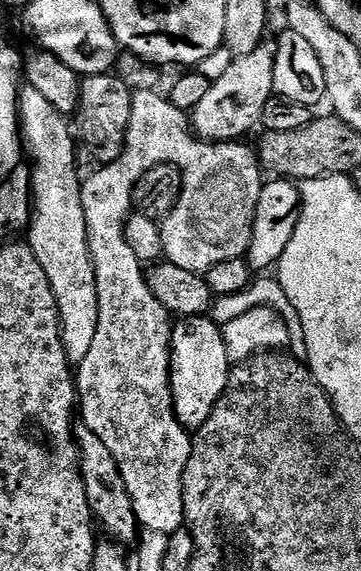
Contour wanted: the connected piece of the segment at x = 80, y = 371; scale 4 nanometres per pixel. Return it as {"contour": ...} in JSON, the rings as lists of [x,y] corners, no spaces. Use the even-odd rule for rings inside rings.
{"contour":[[[136,90],[132,94],[129,129],[127,130],[126,144],[123,146],[121,157],[113,163],[96,168],[95,170],[97,171],[95,173],[88,178],[86,176],[82,180],[82,209],[85,211],[86,237],[89,241],[90,259],[93,261],[94,276],[97,277],[99,316],[97,317],[97,334],[93,336],[93,346],[89,349],[89,354],[85,357],[85,361],[81,361],[77,365],[77,407],[81,412],[81,422],[89,425],[89,429],[93,429],[93,433],[97,433],[97,437],[101,437],[101,441],[105,441],[105,446],[109,448],[109,453],[113,453],[113,461],[117,461],[117,469],[121,469],[121,477],[125,477],[125,489],[129,489],[129,497],[133,501],[133,509],[135,510],[135,516],[139,518],[140,528],[156,530],[157,533],[169,536],[180,530],[185,523],[183,518],[183,478],[185,477],[185,465],[189,465],[189,457],[191,456],[192,436],[187,428],[181,425],[181,421],[177,421],[173,397],[171,396],[171,329],[173,326],[173,315],[162,307],[161,301],[154,296],[153,290],[147,284],[147,271],[144,264],[140,263],[138,257],[133,253],[133,248],[129,245],[129,241],[123,232],[125,220],[130,215],[133,207],[137,181],[149,169],[156,168],[157,165],[162,163],[173,165],[183,175],[183,192],[173,209],[173,213],[169,213],[167,218],[162,220],[161,223],[163,229],[163,253],[168,263],[180,266],[182,269],[205,273],[213,265],[221,265],[221,261],[233,261],[246,256],[247,250],[251,247],[253,221],[257,213],[257,201],[261,197],[261,189],[265,182],[265,172],[259,166],[258,154],[252,148],[250,151],[245,145],[246,142],[212,143],[210,139],[199,138],[191,126],[188,112],[177,109],[177,105],[173,105],[166,94],[159,94],[158,90]]]}

